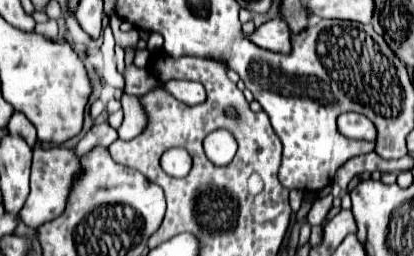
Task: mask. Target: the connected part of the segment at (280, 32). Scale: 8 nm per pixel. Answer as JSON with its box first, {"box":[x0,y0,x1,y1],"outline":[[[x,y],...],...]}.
{"box":[244,18,290,54],"outline":[[[282,18],[264,22],[252,34],[244,34],[244,38],[270,52],[282,52],[282,54],[290,52],[290,30]]]}

